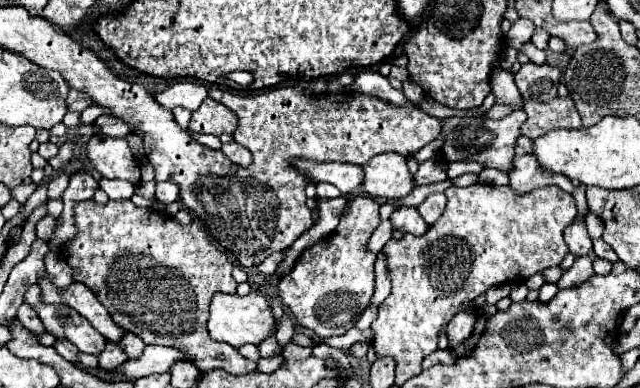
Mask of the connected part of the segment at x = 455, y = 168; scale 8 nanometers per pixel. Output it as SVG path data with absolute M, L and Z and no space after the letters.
M454 161L454 163L450 163L450 167L448 167L448 177L450 177L450 179L456 179L456 177L460 177L460 175L464 175L464 173L480 175L484 169L486 169L486 167L480 165L480 163L472 163L472 161Z

